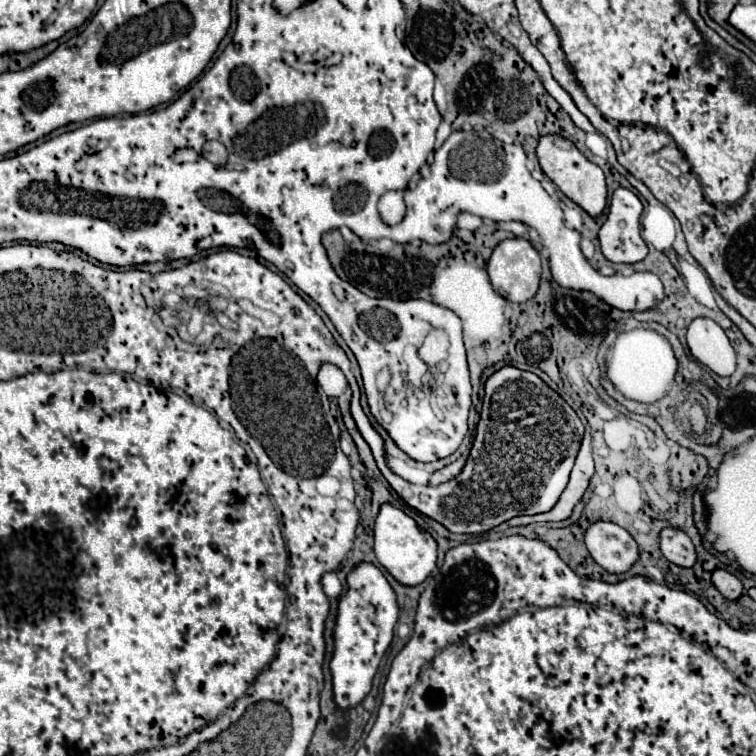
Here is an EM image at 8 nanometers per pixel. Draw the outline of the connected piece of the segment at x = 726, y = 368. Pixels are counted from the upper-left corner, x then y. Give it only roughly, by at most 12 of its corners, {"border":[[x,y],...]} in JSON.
{"border":[[712,319],[688,327],[690,353],[714,373],[728,377],[736,353]]}

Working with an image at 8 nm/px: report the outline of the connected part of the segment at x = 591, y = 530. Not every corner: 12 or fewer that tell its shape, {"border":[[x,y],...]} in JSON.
{"border":[[610,521],[586,529],[586,547],[608,573],[638,559],[632,535]]}

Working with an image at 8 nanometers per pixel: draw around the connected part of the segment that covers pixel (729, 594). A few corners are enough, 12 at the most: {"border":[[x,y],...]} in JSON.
{"border":[[726,569],[712,571],[712,583],[726,599],[742,595],[742,583]]}

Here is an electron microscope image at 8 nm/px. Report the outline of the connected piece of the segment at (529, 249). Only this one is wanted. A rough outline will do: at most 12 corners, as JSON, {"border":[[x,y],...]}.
{"border":[[526,239],[492,251],[492,287],[512,303],[538,291],[540,255]]}

